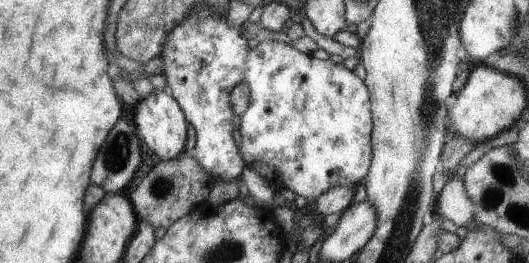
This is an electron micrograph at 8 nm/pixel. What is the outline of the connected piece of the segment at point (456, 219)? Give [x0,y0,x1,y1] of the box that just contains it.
[436,176,473,226]

